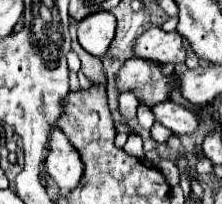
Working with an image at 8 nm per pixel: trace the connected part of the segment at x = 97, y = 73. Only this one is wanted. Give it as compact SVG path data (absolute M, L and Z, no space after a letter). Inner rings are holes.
M71 20L71 50L79 56L79 60L81 60L81 72L91 80L91 82L101 82L101 84L105 84L105 74L103 74L103 66L101 66L101 60L99 58L95 58L95 56L91 56L89 52L85 52L81 46L79 46L79 42L77 42L77 22L75 20Z

